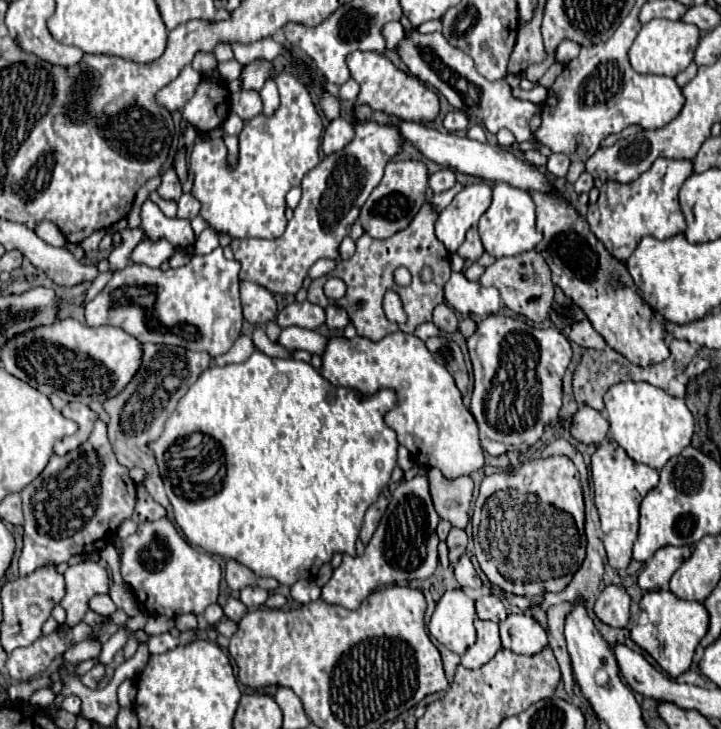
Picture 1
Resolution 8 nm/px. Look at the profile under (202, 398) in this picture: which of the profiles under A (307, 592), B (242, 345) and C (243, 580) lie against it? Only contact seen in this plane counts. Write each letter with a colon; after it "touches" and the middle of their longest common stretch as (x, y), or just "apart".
A: touches (301, 579)
B: touches (233, 363)
C: touches (244, 565)

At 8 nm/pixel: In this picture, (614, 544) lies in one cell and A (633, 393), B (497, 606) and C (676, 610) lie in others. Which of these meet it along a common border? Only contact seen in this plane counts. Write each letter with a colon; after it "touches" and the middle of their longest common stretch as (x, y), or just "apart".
A: touches (632, 458)
B: apart
C: apart

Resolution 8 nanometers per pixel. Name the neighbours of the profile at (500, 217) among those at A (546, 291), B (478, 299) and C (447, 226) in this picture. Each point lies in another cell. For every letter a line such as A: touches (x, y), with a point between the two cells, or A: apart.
A: touches (516, 255)
B: apart
C: touches (489, 206)

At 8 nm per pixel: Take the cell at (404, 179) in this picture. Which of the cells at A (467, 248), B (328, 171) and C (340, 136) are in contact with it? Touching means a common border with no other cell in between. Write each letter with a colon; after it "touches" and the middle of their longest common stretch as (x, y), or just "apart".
A: apart
B: touches (373, 188)
C: apart

